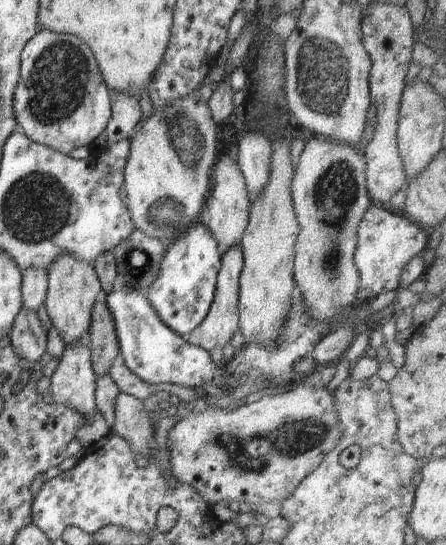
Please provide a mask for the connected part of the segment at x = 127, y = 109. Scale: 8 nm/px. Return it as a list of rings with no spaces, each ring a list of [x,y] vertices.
[[[120,92],[117,99],[112,101],[111,110],[112,113],[105,129],[107,135],[106,148],[112,144],[117,144],[117,141],[128,140],[129,135],[141,118],[138,97],[131,96],[126,92]]]

